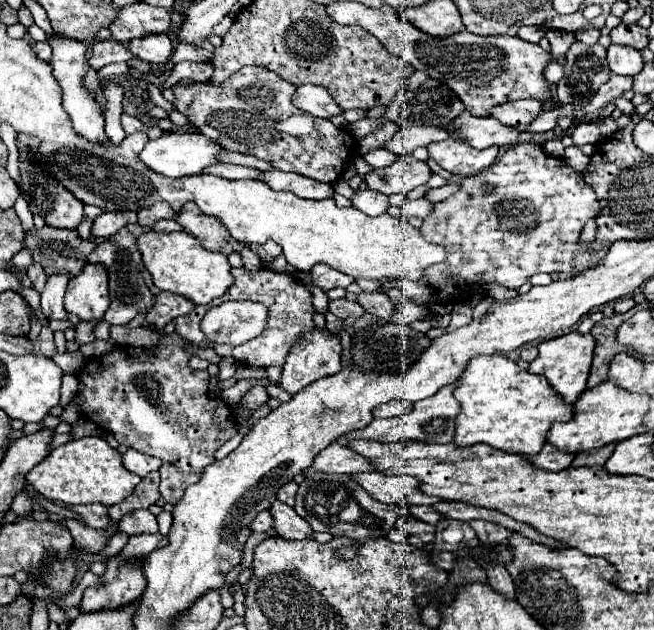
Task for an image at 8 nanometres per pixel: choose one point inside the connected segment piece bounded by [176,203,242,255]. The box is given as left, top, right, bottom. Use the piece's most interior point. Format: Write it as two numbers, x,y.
213,235

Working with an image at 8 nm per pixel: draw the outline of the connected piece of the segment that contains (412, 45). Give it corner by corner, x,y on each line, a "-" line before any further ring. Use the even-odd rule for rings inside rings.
330,3
326,5
326,13
342,25
360,25
368,33
372,33
390,53
402,57
406,63
414,65
414,69
424,71
428,77
446,83
466,105
466,109
476,117
488,117
488,111
494,105
516,101
516,99
536,99
550,101
552,91
544,79
544,67
548,65
548,51
540,45
522,41
520,37
480,37
468,31
450,37
430,37
412,29
396,9
384,5
382,9
368,9
362,3

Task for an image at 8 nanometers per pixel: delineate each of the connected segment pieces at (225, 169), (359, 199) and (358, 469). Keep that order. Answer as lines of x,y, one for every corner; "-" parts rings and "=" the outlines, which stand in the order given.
222,163
222,165
206,167
202,173
226,177
226,179
256,179
256,169
242,167
242,165
232,165
232,163
=
364,189
364,191
356,191
356,195
352,197
352,205
366,215
382,215
388,209
388,197
382,193
=
330,443
326,449
322,449
314,457
314,463
304,471
304,475
308,477
318,471
354,475
354,473
362,473
362,471
372,471
372,465
368,459
354,453
352,449
346,449
340,443

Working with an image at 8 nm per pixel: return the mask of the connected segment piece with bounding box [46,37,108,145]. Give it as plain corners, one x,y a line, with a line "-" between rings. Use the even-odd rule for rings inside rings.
48,37
46,39
52,47
52,73
58,79
58,85
62,87
62,105
74,125
74,131
80,137
86,137
90,143
100,143
106,145
108,137
104,133
104,115
100,105
96,103
96,99
92,97
92,93
82,85
86,71
90,69
90,65
84,61
84,53
86,53
86,45
82,41
74,41
68,37

